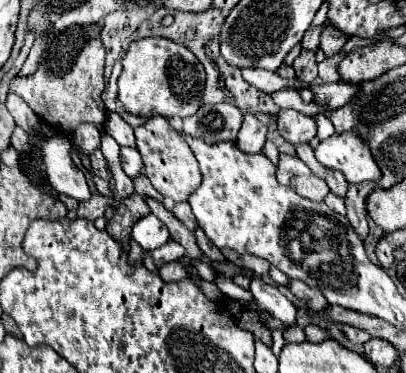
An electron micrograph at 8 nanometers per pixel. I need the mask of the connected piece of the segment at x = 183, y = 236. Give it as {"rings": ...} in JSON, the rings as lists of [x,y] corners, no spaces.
{"rings":[[[148,198],[146,202],[148,202],[152,214],[158,216],[158,218],[168,226],[170,238],[176,240],[178,244],[182,244],[182,246],[186,248],[186,256],[190,256],[192,260],[204,260],[204,256],[202,256],[202,252],[200,252],[200,248],[198,248],[198,244],[196,244],[194,234],[192,234],[182,222],[180,222],[170,210],[166,210],[160,202],[156,202],[156,200],[152,200],[152,198]]]}

